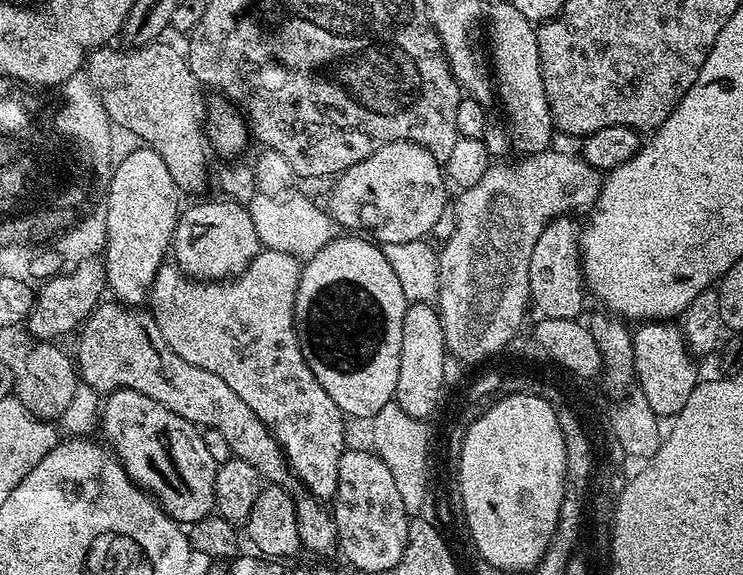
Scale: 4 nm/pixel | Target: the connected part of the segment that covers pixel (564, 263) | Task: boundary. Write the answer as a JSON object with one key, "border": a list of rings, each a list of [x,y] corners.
{"border":[[[551,234],[541,236],[530,254],[528,290],[533,305],[540,307],[539,315],[549,320],[575,320],[584,308],[586,281],[582,271],[582,248],[579,243],[568,244],[564,236],[555,240]]]}

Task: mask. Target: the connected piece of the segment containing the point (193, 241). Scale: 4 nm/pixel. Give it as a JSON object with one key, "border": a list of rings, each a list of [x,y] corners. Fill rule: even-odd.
{"border":[[[219,198],[210,200],[206,204],[196,204],[193,208],[185,207],[176,217],[176,229],[172,232],[170,245],[171,255],[177,268],[186,276],[194,280],[205,282],[223,282],[240,275],[249,262],[261,251],[262,245],[255,233],[254,224],[251,221],[247,207],[243,203],[232,198]]]}

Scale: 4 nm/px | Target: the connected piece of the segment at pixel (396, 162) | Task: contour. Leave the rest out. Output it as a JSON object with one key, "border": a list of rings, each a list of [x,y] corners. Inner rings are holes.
{"border":[[[399,140],[382,145],[362,162],[350,166],[346,171],[335,177],[332,197],[326,203],[328,216],[344,230],[352,230],[356,224],[356,212],[360,212],[360,220],[369,228],[371,239],[381,245],[392,243],[414,242],[424,240],[427,232],[444,216],[444,207],[448,204],[448,188],[446,172],[441,161],[430,154],[421,144],[409,140]]]}

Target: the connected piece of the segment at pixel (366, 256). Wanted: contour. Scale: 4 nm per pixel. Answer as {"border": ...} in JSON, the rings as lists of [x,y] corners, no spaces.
{"border":[[[356,234],[333,238],[303,265],[296,295],[296,332],[300,335],[300,349],[314,378],[318,378],[322,390],[334,398],[345,417],[371,418],[396,395],[402,354],[402,324],[410,301],[404,295],[390,262],[384,257],[383,247],[377,246],[371,239],[359,240],[352,235]]]}

